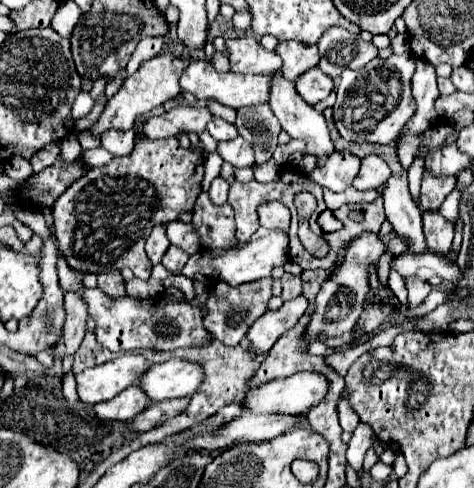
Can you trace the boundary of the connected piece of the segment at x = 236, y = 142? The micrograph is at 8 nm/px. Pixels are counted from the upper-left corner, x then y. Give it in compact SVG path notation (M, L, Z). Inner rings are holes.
M236 137L232 141L220 141L216 147L216 153L232 167L252 167L254 165L254 151L250 143L242 137Z

